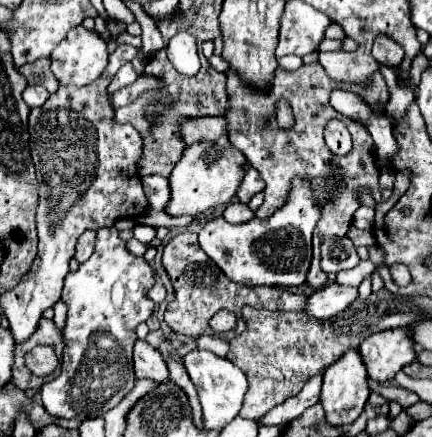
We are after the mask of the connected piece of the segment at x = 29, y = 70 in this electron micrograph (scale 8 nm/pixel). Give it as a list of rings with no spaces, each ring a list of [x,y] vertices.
[[[39,58],[33,64],[25,64],[19,68],[19,72],[27,78],[27,84],[43,84],[51,94],[59,88],[59,84],[55,82],[55,76],[51,74],[49,58]]]

